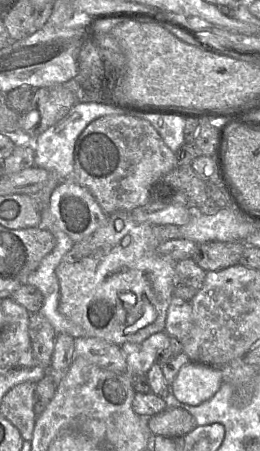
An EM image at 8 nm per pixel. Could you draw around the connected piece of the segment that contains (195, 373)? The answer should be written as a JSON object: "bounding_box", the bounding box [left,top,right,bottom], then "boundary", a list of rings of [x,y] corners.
{"bounding_box":[170,362,223,406],"boundary":[[[189,362],[180,368],[170,392],[184,404],[197,406],[214,396],[223,383],[219,367]]]}

